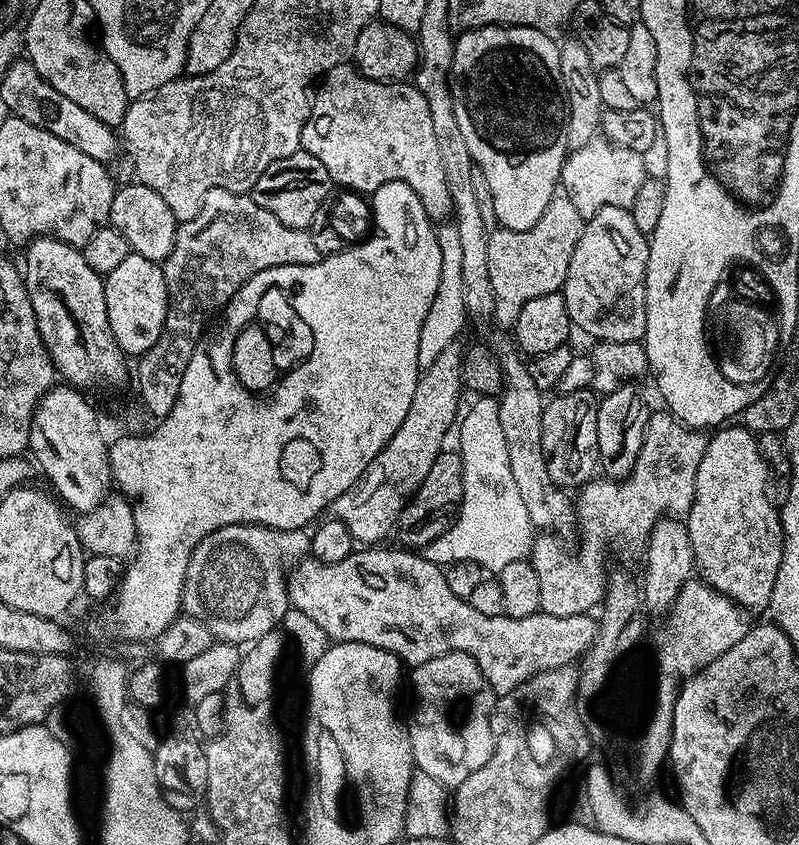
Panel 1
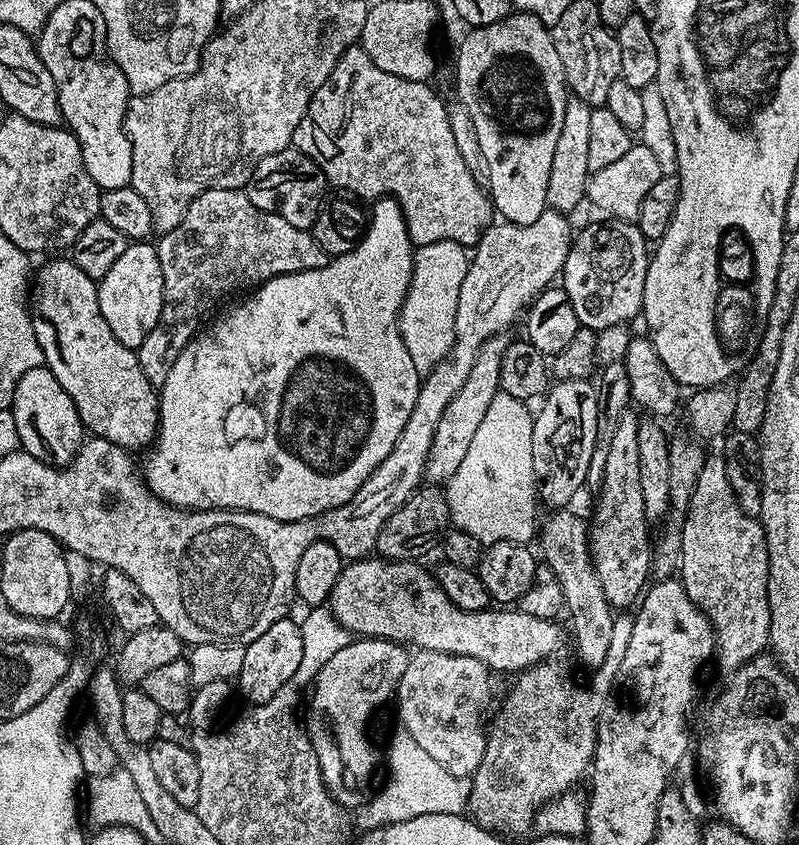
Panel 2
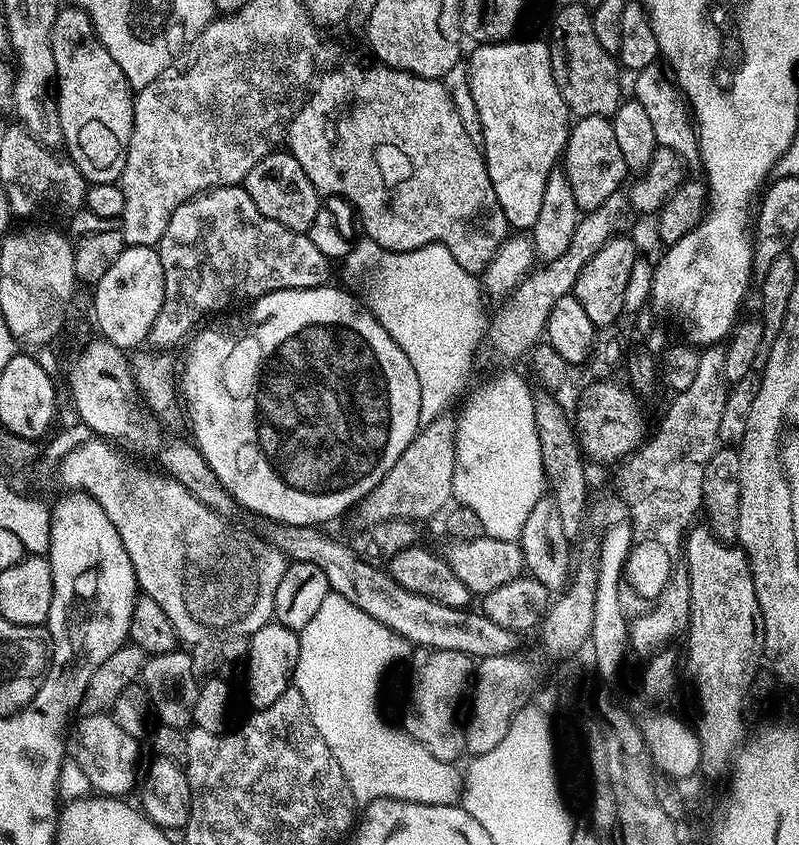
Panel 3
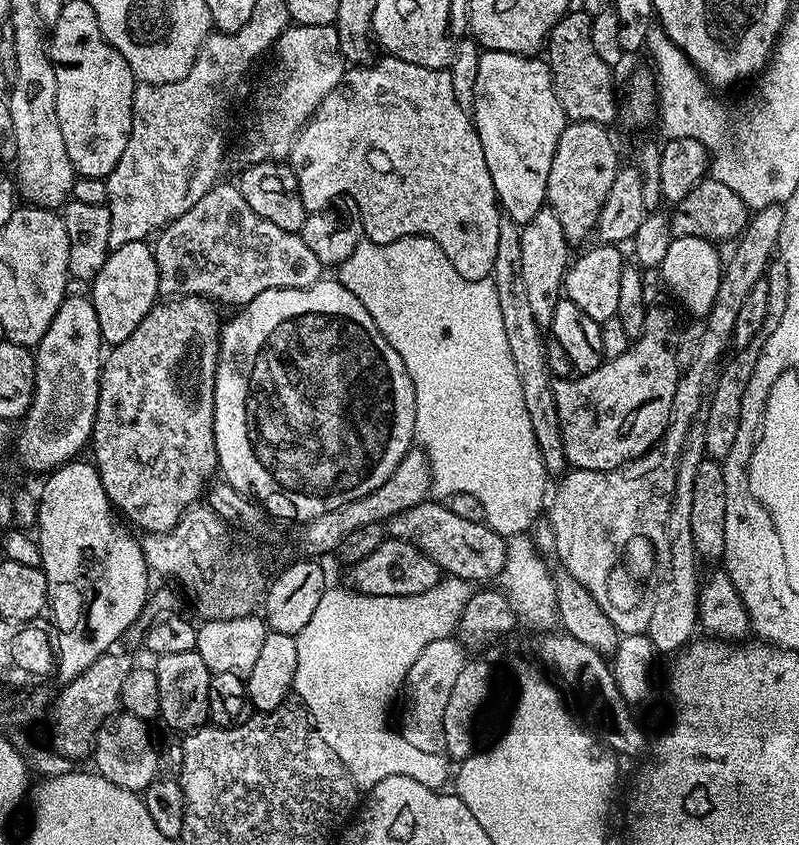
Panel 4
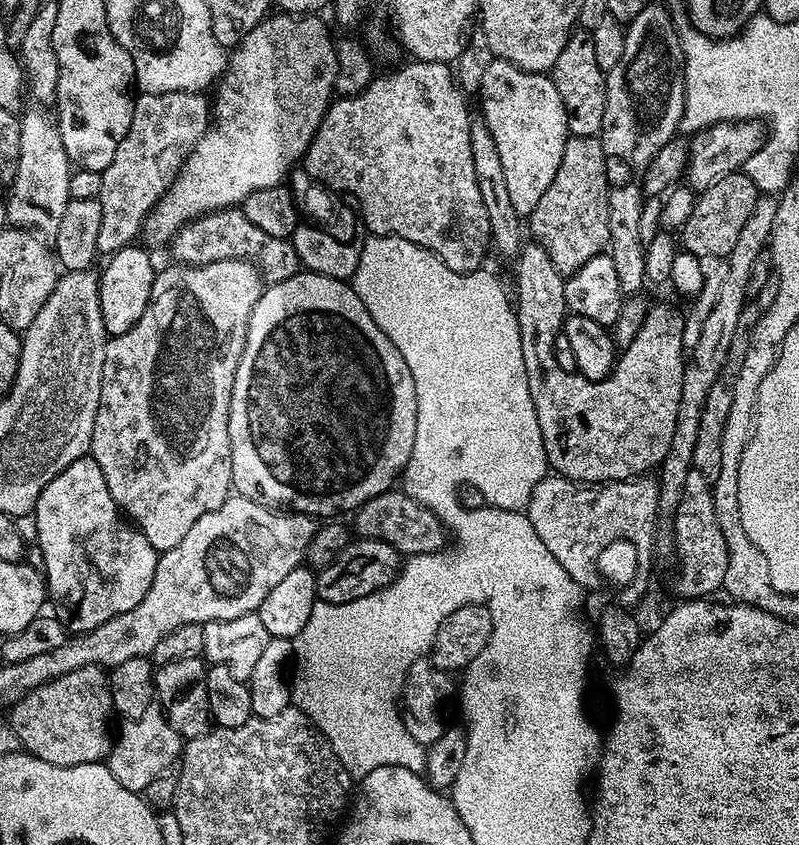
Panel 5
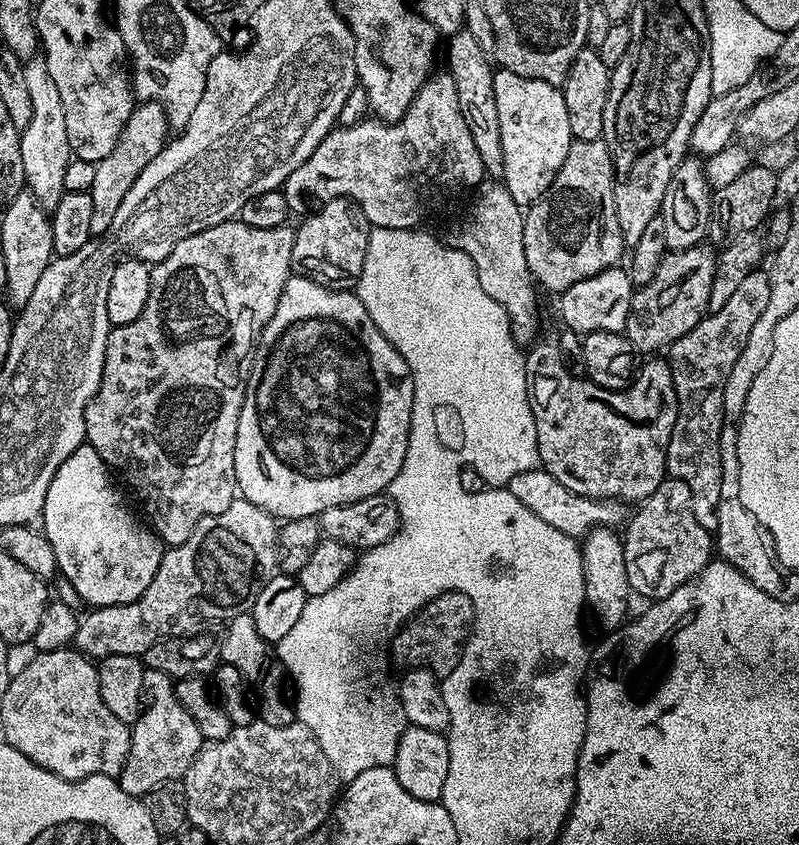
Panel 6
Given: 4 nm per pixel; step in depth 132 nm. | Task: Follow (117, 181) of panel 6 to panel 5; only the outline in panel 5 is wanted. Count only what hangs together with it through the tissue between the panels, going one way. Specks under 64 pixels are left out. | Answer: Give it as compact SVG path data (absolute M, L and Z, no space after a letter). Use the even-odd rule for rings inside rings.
M140 92L135 97L132 105L132 121L130 122L130 130L126 130L126 138L122 138L122 142L118 142L118 150L114 150L114 162L110 162L110 166L106 166L106 170L100 173L102 178L102 190L98 197L102 206L102 227L98 229L98 253L111 254L129 247L133 243L135 236L141 235L145 218L154 211L157 204L164 198L168 187L175 180L176 175L180 172L180 167L184 165L184 160L196 149L196 143L202 138L205 129L210 123L210 100L204 92Z

